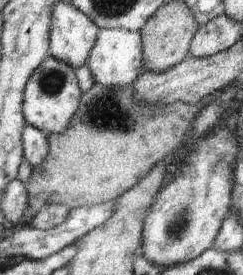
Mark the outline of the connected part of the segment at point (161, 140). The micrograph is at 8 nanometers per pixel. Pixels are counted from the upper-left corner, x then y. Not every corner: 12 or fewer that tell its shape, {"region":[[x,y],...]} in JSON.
{"region":[[94,82],[26,181],[47,204],[113,202],[182,147],[198,107]]}

